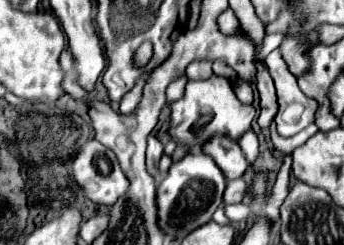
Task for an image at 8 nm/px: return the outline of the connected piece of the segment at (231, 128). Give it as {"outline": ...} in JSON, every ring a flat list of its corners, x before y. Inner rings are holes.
{"outline":[[211,75,205,81,189,81,185,87,185,95,181,101,171,105,171,123,169,135,181,143,187,151,205,143,213,135,227,135,229,139,241,139,255,121,257,111,253,105,245,105,237,99,231,81]]}

